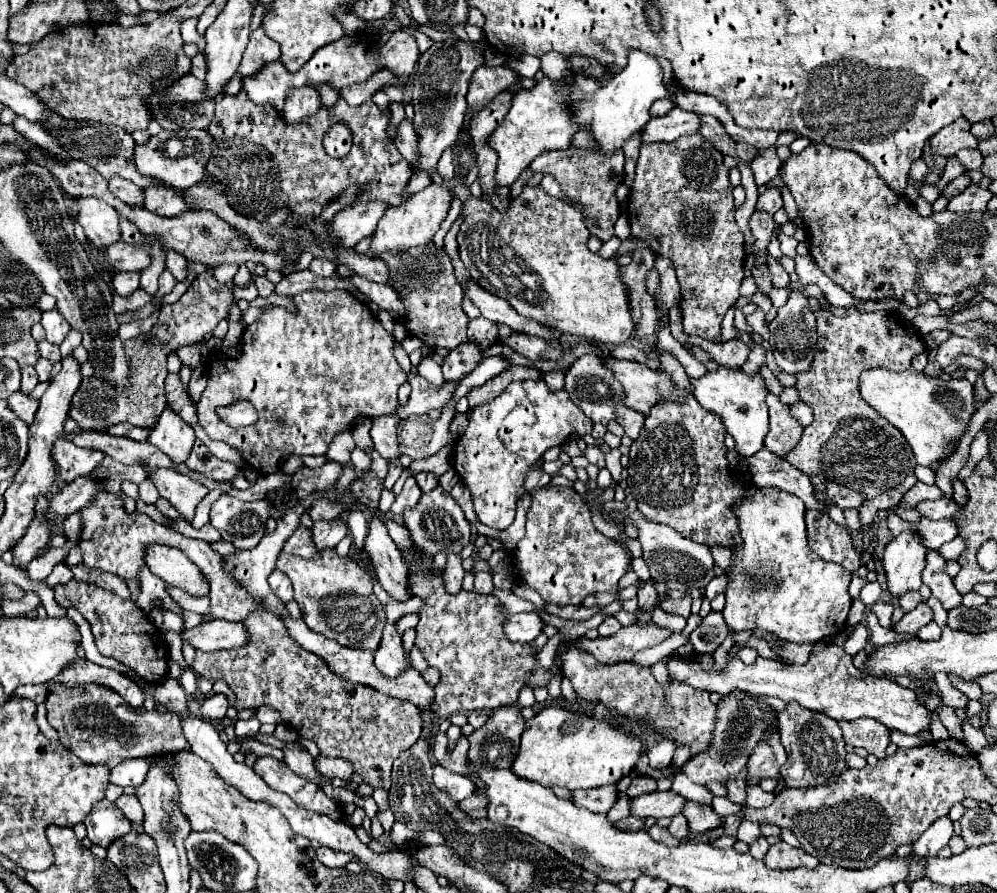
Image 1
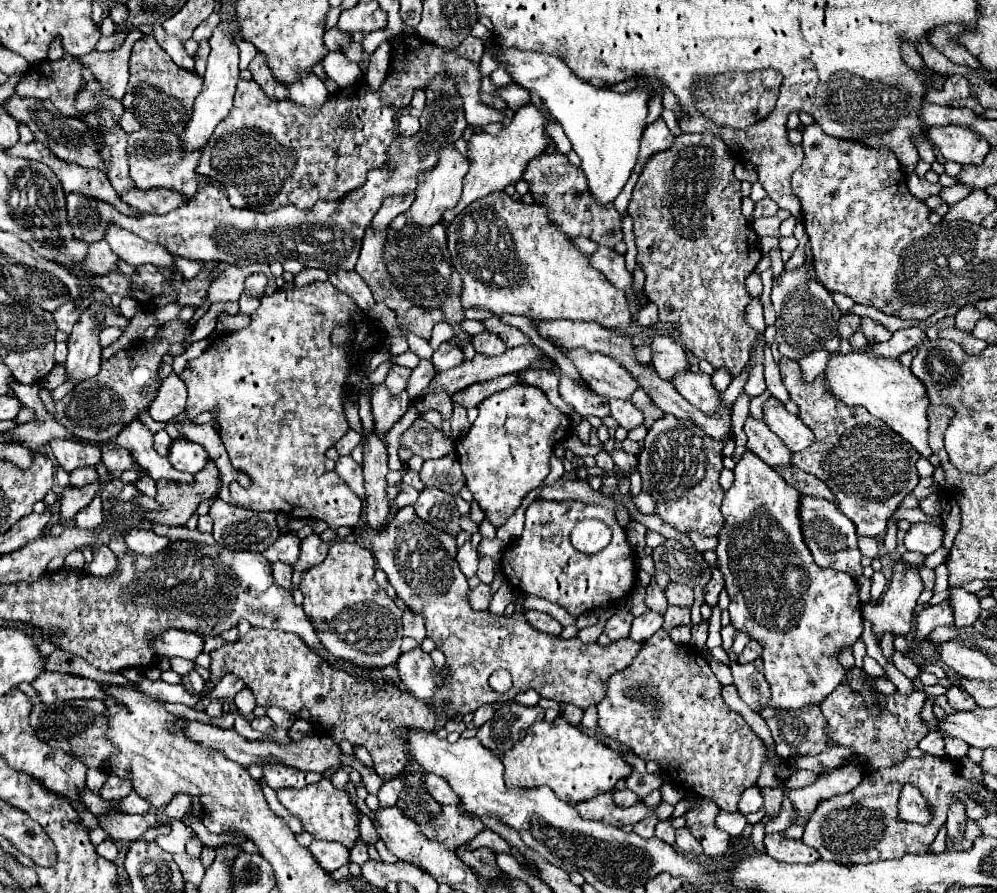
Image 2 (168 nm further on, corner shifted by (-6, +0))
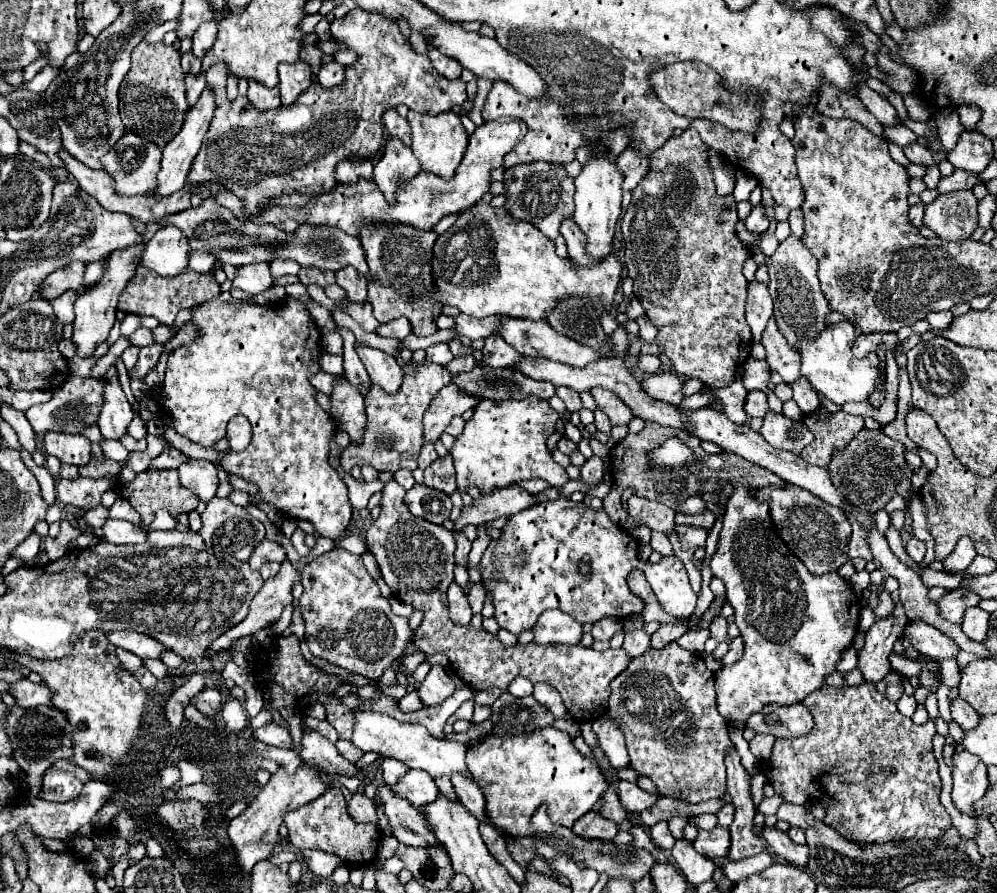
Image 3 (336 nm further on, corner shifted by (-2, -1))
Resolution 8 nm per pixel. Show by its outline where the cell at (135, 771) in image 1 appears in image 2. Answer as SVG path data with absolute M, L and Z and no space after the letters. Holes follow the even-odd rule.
M110 774L108 780L104 782L102 790L100 790L102 798L108 798L108 800L126 798L130 792L132 792L132 782L128 778L120 778L116 774Z

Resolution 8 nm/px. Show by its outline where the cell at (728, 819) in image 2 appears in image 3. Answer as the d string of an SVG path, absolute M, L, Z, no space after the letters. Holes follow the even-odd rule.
M696 815L696 817L688 819L688 823L700 827L700 829L712 829L712 827L716 827L716 815Z

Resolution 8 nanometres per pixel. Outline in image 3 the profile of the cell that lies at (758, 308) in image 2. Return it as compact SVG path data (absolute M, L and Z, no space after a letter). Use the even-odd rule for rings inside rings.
M768 411L768 417L764 417L764 425L760 433L772 447L792 451L796 455L800 455L800 451L814 441L814 435L808 431L808 427L802 421L792 421L772 411Z

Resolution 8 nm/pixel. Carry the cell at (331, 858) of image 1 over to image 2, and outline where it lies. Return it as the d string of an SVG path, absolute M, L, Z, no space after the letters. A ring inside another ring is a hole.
M314 840L314 842L310 844L310 850L312 850L312 854L318 858L320 866L322 866L326 872L334 872L334 870L338 870L340 866L350 864L350 852L348 852L348 848L340 846L338 842Z

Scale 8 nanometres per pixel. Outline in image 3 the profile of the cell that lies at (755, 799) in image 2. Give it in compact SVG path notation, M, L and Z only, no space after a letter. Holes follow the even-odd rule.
M732 803L724 805L724 807L716 813L716 817L718 817L718 825L720 825L720 827L728 827L728 825L732 823L732 815L734 815L734 807L732 807Z

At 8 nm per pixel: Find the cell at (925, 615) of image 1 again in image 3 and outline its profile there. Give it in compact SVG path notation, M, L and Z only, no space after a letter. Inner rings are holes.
M954 589L940 601L940 611L944 613L944 619L952 623L962 623L964 611L968 607L976 607L980 603L980 597L974 591L964 591L964 589Z

